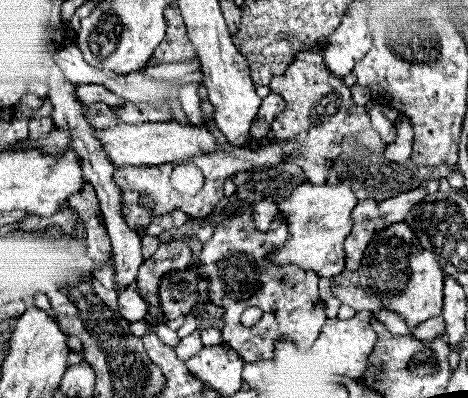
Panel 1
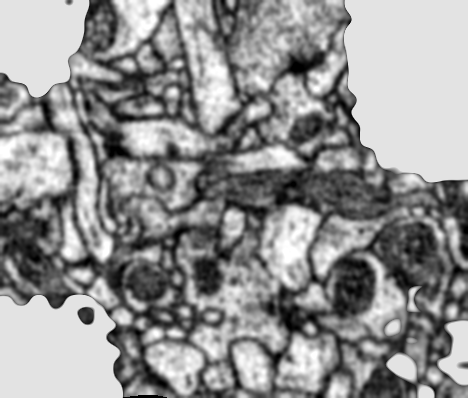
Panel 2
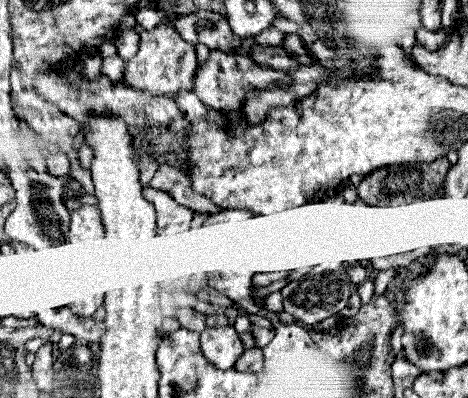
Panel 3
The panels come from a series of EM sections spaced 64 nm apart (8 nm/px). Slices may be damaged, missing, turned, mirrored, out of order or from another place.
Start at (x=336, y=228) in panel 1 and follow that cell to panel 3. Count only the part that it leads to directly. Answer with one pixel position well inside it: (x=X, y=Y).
(x=174, y=220)

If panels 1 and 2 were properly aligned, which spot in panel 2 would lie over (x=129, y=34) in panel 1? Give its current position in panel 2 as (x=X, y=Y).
(x=121, y=30)

